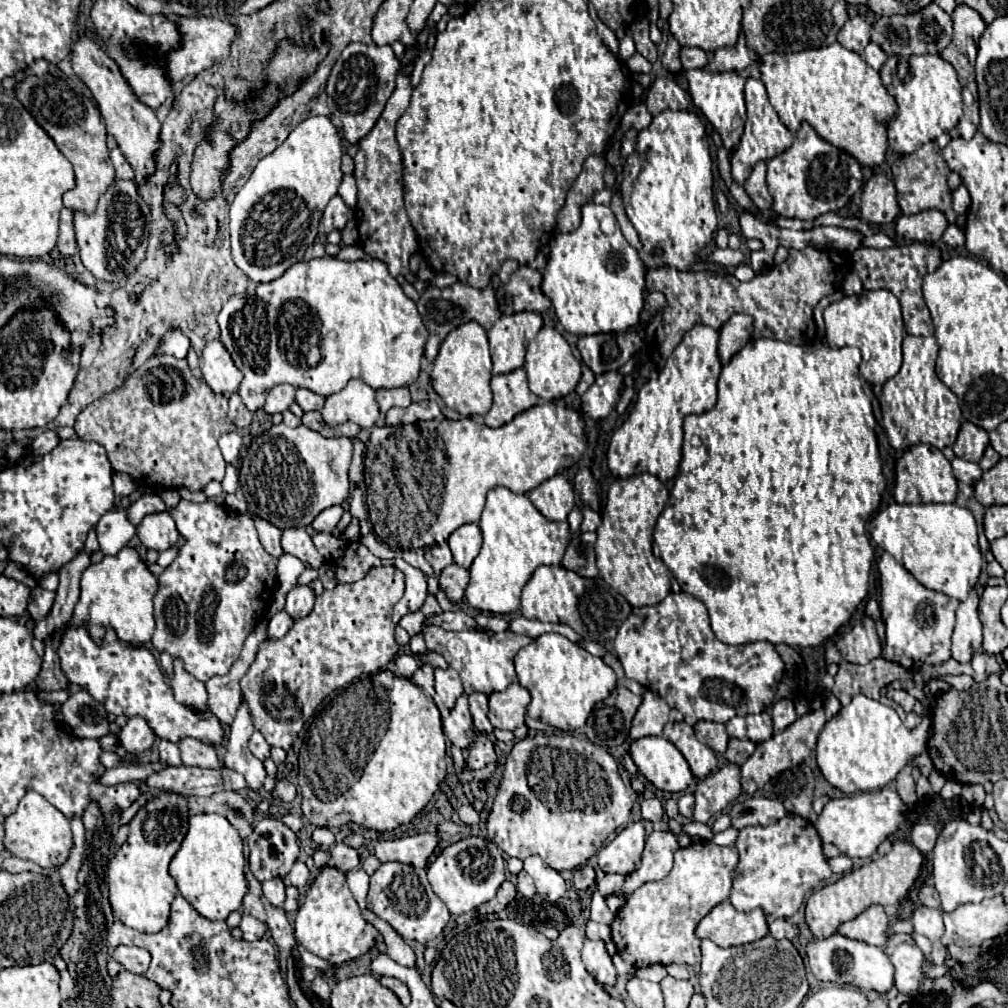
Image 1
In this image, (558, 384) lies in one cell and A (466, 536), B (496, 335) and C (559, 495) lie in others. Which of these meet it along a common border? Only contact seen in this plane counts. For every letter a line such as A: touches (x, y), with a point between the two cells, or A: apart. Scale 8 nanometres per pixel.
A: apart
B: touches (527, 344)
C: apart

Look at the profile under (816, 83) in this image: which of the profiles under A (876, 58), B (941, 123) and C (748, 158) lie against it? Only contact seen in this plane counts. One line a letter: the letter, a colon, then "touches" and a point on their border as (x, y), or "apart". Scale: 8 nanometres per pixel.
A: touches (869, 65)
B: touches (895, 104)
C: touches (774, 108)

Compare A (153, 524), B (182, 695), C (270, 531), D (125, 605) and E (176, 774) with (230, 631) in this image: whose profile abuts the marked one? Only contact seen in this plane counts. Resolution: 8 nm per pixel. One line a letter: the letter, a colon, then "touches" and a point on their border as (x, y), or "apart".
A: touches (174, 521)
B: touches (187, 671)
C: touches (261, 541)
D: touches (152, 610)
E: apart

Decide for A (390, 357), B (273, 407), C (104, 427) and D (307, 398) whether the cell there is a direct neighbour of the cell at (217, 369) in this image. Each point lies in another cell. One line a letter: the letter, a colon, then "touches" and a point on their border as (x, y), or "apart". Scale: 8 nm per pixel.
A: touches (233, 363)
B: apart
C: touches (212, 390)
D: apart

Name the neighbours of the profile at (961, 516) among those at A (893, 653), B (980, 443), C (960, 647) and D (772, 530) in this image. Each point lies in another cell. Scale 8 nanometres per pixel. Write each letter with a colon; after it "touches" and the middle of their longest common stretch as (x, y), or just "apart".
A: touches (917, 579)
B: apart
C: touches (967, 594)
D: touches (868, 535)

